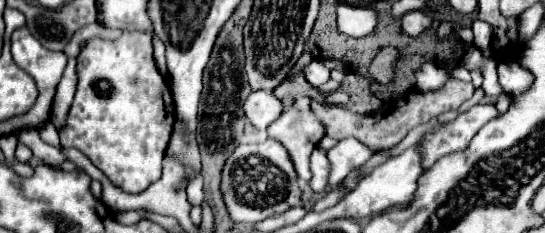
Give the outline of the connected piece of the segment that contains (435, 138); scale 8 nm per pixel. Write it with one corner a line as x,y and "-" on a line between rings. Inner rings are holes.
476,104
468,111
458,114
456,120
452,120
448,124
440,124
434,134
426,134
420,140
424,170
428,170
440,156
468,148
468,144
476,136
476,132
486,122
490,122
492,118
499,115
494,106

